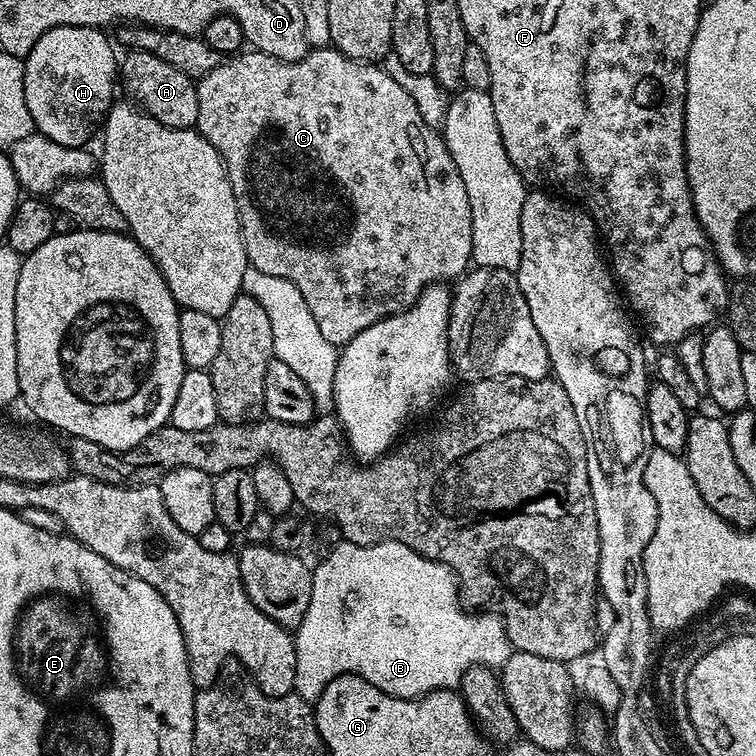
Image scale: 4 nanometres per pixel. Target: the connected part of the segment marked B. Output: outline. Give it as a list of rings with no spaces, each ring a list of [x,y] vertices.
[[[393,540],[381,544],[340,542],[320,565],[315,565],[310,606],[306,606],[306,618],[295,629],[294,639],[294,692],[309,702],[315,702],[326,685],[343,672],[366,678],[366,682],[394,698],[414,700],[440,688],[456,690],[468,668],[482,664],[493,670],[503,669],[514,651],[499,616],[465,609],[456,576],[445,564],[428,560]]]

